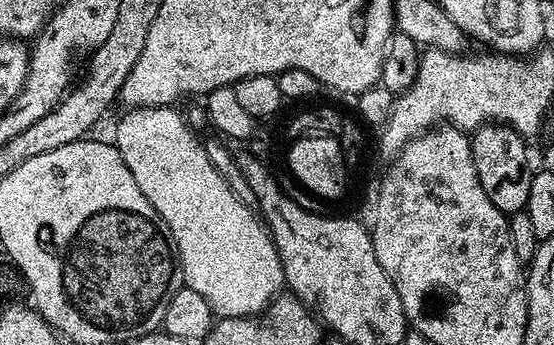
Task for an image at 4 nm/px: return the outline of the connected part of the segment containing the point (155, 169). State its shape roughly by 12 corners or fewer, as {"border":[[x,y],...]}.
{"border":[[172,107],[115,147],[217,318],[284,285],[272,234]]}

